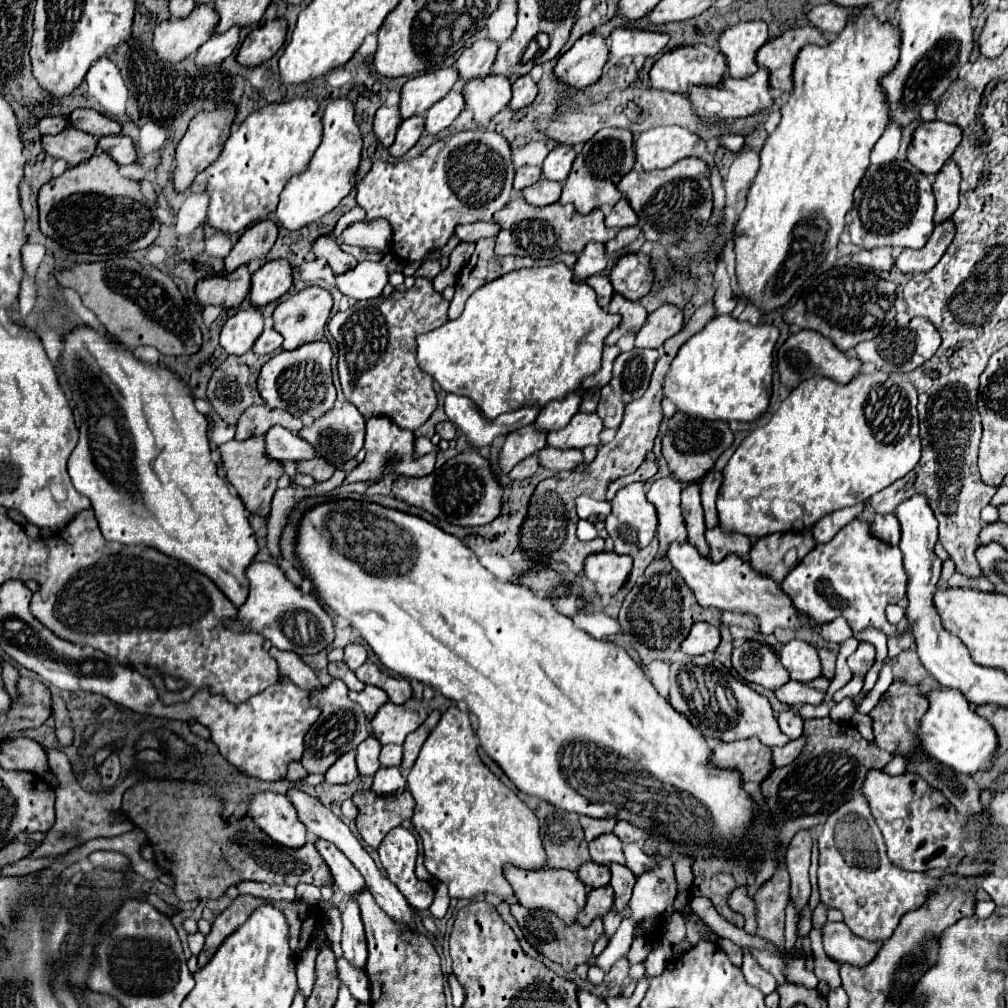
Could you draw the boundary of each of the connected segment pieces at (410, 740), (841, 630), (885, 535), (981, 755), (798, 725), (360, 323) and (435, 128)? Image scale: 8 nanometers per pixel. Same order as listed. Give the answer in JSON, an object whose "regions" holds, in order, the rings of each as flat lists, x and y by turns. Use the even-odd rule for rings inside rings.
{"regions":[[[436,709,430,711,430,715,426,717,426,721,424,721,414,733,410,733,410,735,406,737,406,741,404,741,404,759,402,759,402,765,404,765,404,767,410,769,410,767,414,765,414,761,416,761,416,757,418,757,418,753,420,753,424,741,426,741,426,737,428,737,430,731,438,725,440,717,442,717,440,711,436,711]],[[838,617,838,619,834,619,834,621,826,623,826,625,820,625,818,629,820,629,822,639,832,641,832,643,842,643,842,641,852,637,852,631,850,631,848,623,842,617]],[[876,515,872,520,872,531,878,539,886,541,888,545,898,545,900,541,900,525,896,515]],[[932,689,926,699,930,705,918,727,920,753,956,773,974,773,990,767,992,753,996,751,996,733,984,717,970,709,966,697,958,689]],[[780,711,778,723,780,723,780,729,782,729,782,733,784,733,786,737,798,739,798,737,802,735,802,725,804,725,804,721,802,721,802,717,800,717,798,713,794,713,794,711]],[[418,277,414,287,408,291,394,291,388,299,366,299,356,301,342,313,336,313,330,323,328,331,338,343,338,375,342,383,344,397,358,407,364,419,370,417,388,417,400,429,416,431,420,425,428,421,432,411,436,409,436,393,432,389,432,377,426,375,416,361,416,337,420,333,432,331,444,323,448,323,448,307,450,301,436,293,430,279]],[[460,83,438,103,434,103,428,111,426,111,426,125,424,131,430,135,436,135,444,129,448,129,454,119,460,115,460,111,464,109,464,97,460,91]]]}

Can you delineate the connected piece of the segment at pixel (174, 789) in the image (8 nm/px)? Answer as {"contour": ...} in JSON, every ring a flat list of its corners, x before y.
{"contour":[[152,781,138,783,124,793,122,811,136,827,140,827,148,835,156,865,162,867,166,873,170,873,170,877,174,879,174,893,182,901,194,901,202,897,206,899,220,897,230,885,236,885,238,881,248,881,248,879,290,885,290,887,296,887,300,881,312,883,316,887,334,885,334,881,330,881,330,869,326,869,326,861,322,861,322,855,318,853,312,841,308,841,300,849,288,849,270,841,270,837,266,837,252,823,250,817,242,817,236,823,224,823,220,819,220,805,208,789,176,785,176,783,152,783]]}

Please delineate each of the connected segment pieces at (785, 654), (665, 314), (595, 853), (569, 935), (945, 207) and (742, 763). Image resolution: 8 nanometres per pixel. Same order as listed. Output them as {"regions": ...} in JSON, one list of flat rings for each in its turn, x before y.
{"regions":[[[790,641,780,651,780,661,788,669,792,681,812,681,822,677,822,663,818,657,818,649,804,641]],[[662,305,654,313,650,313,648,323,636,335,636,347,658,349,682,329,684,313,676,305]],[[614,833,602,835,596,841,590,843,590,857,600,863,600,865,610,865,610,863,626,863,624,853,622,853,622,841,614,837]],[[520,903,512,905,512,915,518,921,518,925,522,927,526,939,540,951,544,953,548,959,552,959,554,963,562,965,566,971,574,971,580,963,588,963,592,959,592,947,596,943,596,939,604,933,602,929,602,919,596,917,590,927,580,927,580,925,564,925,552,911,530,911,526,907,522,907]],[[950,159,944,169,936,175,932,183,934,197,936,197,936,213,934,223,946,221,958,209,958,193,960,193,960,167]],[[756,737,740,739,732,743,720,743,712,751,712,763,716,767,730,767,742,771,744,781,764,781,770,769,772,749,762,745]]]}

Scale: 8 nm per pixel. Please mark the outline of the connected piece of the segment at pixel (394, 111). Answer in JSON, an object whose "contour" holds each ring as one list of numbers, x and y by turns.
{"contour":[[380,107,374,117,374,135,384,145,390,147,394,143,396,129,400,125,400,111,398,107]]}

